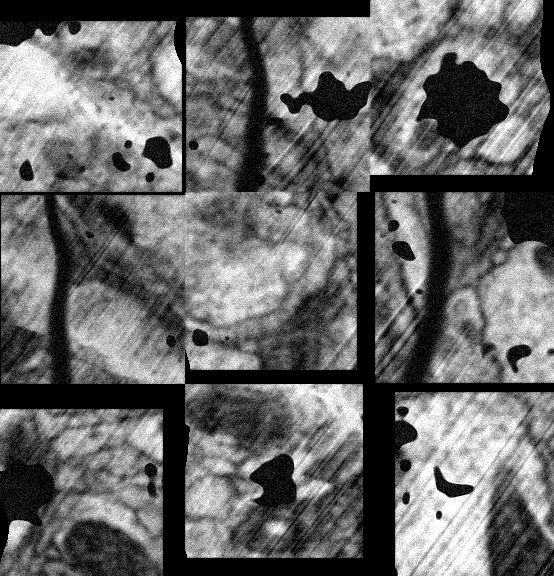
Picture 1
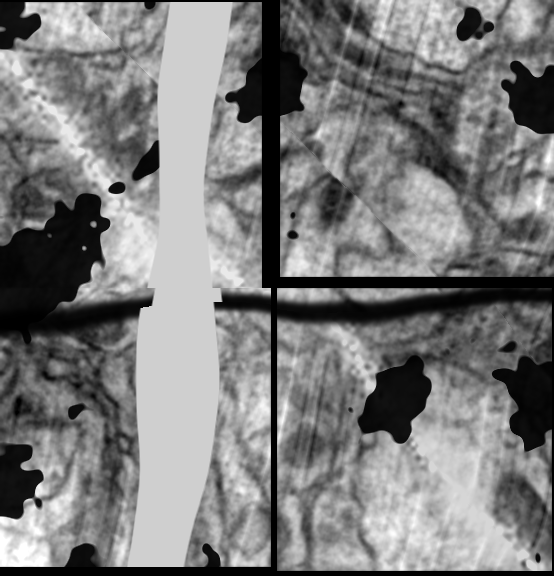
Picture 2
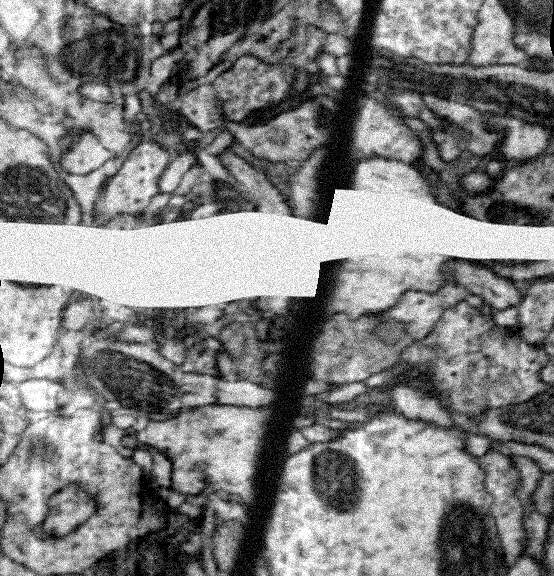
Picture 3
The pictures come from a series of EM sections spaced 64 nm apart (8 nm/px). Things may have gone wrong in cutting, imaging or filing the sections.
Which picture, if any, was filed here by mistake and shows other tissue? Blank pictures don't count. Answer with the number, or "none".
none

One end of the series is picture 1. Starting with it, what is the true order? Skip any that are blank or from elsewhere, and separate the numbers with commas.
1, 2, 3

